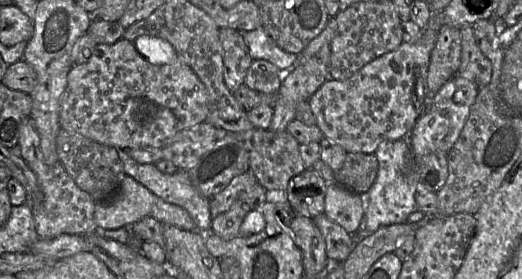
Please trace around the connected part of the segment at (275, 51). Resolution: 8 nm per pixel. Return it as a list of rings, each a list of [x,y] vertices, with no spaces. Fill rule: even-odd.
[[[263,28],[253,31],[240,31],[253,60],[266,60],[281,71],[291,69],[299,59],[299,55],[281,49]]]

